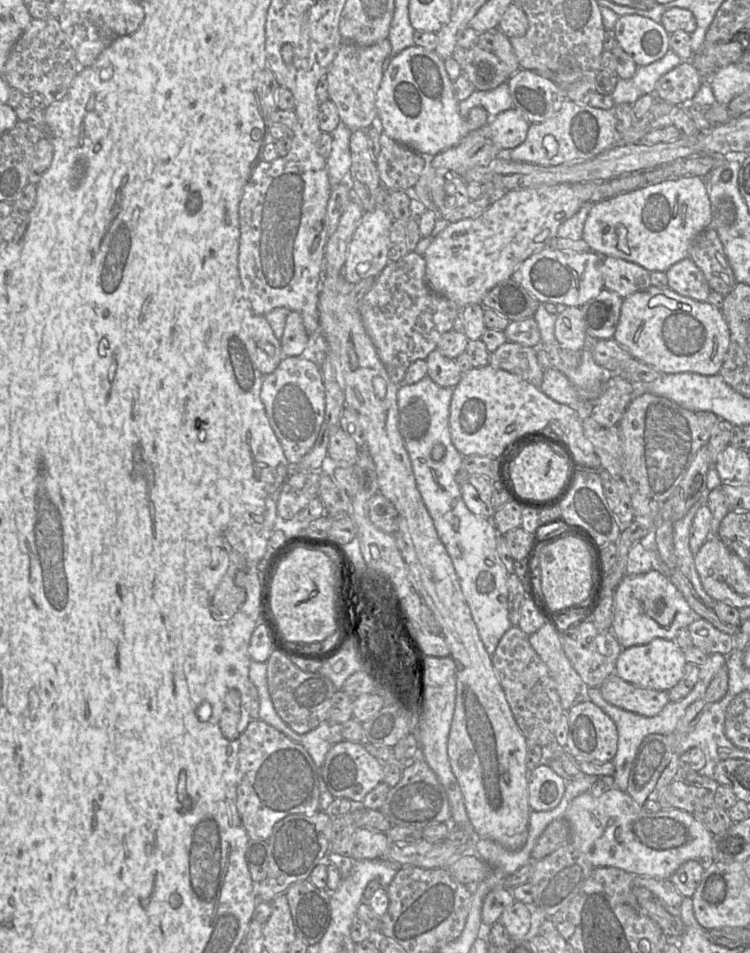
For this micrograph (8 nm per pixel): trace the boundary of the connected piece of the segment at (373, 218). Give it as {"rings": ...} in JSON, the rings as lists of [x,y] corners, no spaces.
{"rings":[[[375,208],[364,212],[349,244],[342,275],[351,284],[376,278],[389,263],[388,248],[393,218]]]}

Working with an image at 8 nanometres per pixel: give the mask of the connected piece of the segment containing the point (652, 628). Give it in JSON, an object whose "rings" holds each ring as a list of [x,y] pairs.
{"rings":[[[652,569],[645,574],[625,576],[614,591],[611,631],[622,648],[647,644],[654,638],[674,640],[681,628],[696,617],[682,593],[664,574]]]}

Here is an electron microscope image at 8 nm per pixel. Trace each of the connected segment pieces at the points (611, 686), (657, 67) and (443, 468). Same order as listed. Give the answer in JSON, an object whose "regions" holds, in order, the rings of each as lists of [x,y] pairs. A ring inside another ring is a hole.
{"regions":[[[[616,673],[607,677],[599,689],[608,703],[645,717],[659,714],[670,702],[668,691],[638,688]]],[[[670,48],[659,60],[638,67],[629,79],[618,78],[611,96],[614,103],[633,105],[638,98],[645,94],[654,94],[658,79],[682,63],[682,59]]],[[[428,375],[413,384],[400,384],[397,392],[398,429],[412,464],[417,489],[433,520],[438,536],[452,560],[462,593],[477,626],[479,637],[487,653],[492,656],[500,639],[512,626],[508,617],[508,571],[497,553],[498,532],[494,524],[491,519],[477,516],[468,509],[462,498],[461,485],[455,480],[455,475],[461,468],[463,455],[453,445],[449,427],[453,391],[454,388],[452,387],[437,385]],[[437,443],[444,446],[445,453],[440,460],[435,461],[431,458],[431,450]]]]}

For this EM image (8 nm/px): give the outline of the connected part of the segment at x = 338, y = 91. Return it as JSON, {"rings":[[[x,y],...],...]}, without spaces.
{"rings":[[[388,39],[371,46],[343,40],[326,79],[329,100],[336,105],[340,121],[350,131],[367,130],[377,116],[376,96],[382,82],[383,63],[390,53],[391,44]]]}

